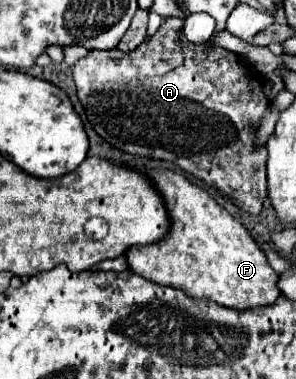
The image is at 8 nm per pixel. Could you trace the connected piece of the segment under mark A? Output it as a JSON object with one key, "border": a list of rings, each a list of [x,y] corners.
{"border":[[[167,18],[161,28],[157,30],[157,34],[143,42],[137,50],[133,52],[119,52],[119,50],[111,50],[111,52],[89,52],[87,58],[81,58],[75,66],[73,66],[73,80],[75,80],[75,86],[77,86],[77,96],[85,108],[85,114],[87,114],[87,120],[91,122],[93,130],[103,138],[107,140],[111,146],[123,150],[123,152],[129,152],[133,156],[147,156],[147,158],[155,158],[155,160],[165,160],[165,162],[171,162],[175,166],[179,166],[181,170],[193,174],[195,178],[201,178],[203,182],[207,182],[209,186],[221,190],[223,194],[231,196],[233,200],[241,202],[237,204],[243,212],[249,212],[249,214],[259,214],[261,208],[263,208],[263,202],[267,198],[267,178],[265,178],[265,160],[267,160],[267,150],[265,148],[253,148],[253,140],[255,140],[255,134],[251,134],[259,124],[261,124],[261,118],[265,114],[265,110],[269,108],[269,102],[267,98],[263,96],[263,84],[261,80],[251,74],[245,66],[241,66],[237,60],[229,60],[231,52],[227,50],[221,50],[221,48],[215,48],[215,46],[207,46],[207,44],[201,44],[201,46],[195,46],[191,44],[189,40],[183,38],[183,34],[179,32],[179,18]]]}

